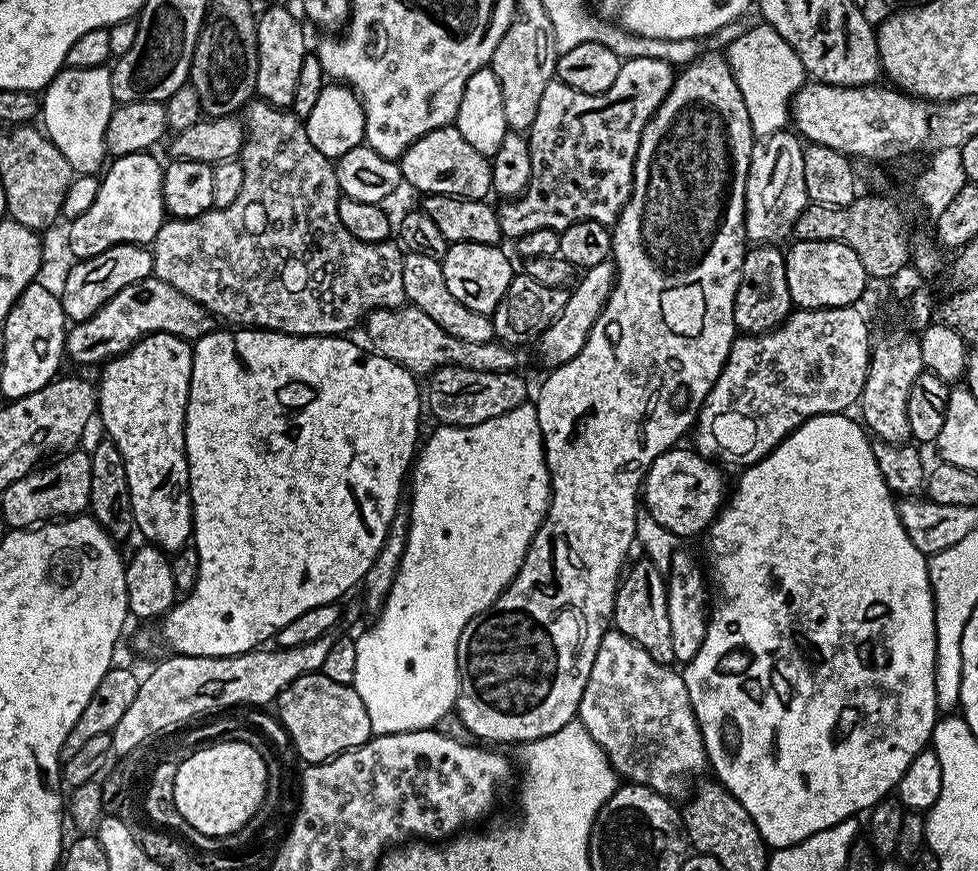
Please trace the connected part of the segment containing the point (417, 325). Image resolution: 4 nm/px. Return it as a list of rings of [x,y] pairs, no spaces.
[[[411,306],[376,308],[368,313],[367,324],[367,343],[371,351],[390,358],[390,362],[402,366],[420,378],[427,377],[442,366],[462,366],[487,372],[514,372],[521,367],[519,347],[505,344],[495,338],[490,342],[462,342],[462,338],[446,334],[446,330],[442,330],[442,326],[434,322],[434,318],[429,318],[427,314],[422,314],[422,310]]]

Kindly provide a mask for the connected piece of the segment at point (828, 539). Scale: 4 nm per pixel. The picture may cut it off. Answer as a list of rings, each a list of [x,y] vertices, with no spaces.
[[[833,414],[810,418],[802,426],[795,428],[773,452],[763,456],[756,464],[747,465],[741,471],[744,473],[741,474],[736,489],[733,492],[731,489],[726,503],[720,509],[720,515],[710,525],[710,533],[712,532],[712,541],[708,544],[709,550],[712,551],[712,576],[710,572],[710,580],[711,583],[712,580],[716,583],[716,592],[714,588],[714,599],[710,604],[706,638],[702,642],[702,650],[698,650],[698,654],[694,654],[691,662],[683,665],[682,668],[684,685],[690,694],[692,709],[704,739],[708,764],[710,768],[716,771],[714,773],[715,779],[723,784],[724,789],[729,794],[738,798],[738,802],[742,802],[742,806],[746,806],[746,814],[750,814],[750,818],[754,818],[754,826],[758,826],[758,834],[772,850],[800,844],[806,838],[810,838],[827,828],[833,828],[835,824],[843,820],[859,817],[859,812],[861,814],[867,813],[875,804],[879,804],[891,793],[888,792],[891,788],[893,791],[899,785],[902,774],[906,774],[906,766],[910,766],[913,758],[929,747],[932,731],[938,719],[936,706],[936,603],[932,597],[932,583],[928,577],[929,557],[920,552],[918,546],[914,546],[914,542],[910,542],[910,534],[906,534],[906,530],[898,518],[897,501],[894,499],[894,494],[886,486],[878,462],[874,462],[874,450],[872,449],[872,440],[869,433],[862,427],[859,419],[851,420],[850,417],[851,415],[848,414]]]

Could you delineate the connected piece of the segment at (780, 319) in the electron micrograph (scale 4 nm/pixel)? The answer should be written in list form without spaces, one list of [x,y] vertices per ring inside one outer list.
[[[756,244],[749,247],[744,253],[740,281],[734,298],[734,322],[741,333],[771,332],[773,328],[780,327],[788,319],[789,312],[793,311],[794,305],[790,298],[790,286],[786,286],[785,253],[783,251],[779,252],[778,249],[779,247],[776,244]]]

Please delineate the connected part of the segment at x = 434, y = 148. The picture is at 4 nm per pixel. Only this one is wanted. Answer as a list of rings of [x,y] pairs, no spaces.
[[[454,126],[430,130],[430,134],[422,134],[418,142],[414,142],[401,154],[398,163],[403,183],[417,188],[420,194],[442,194],[443,196],[461,196],[467,200],[483,200],[492,192],[491,159],[478,154],[478,150],[474,150],[474,146],[470,146],[470,142],[466,142],[466,138],[462,138],[462,134],[458,134]]]

